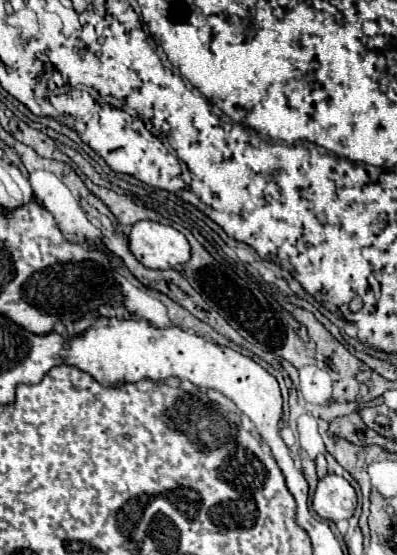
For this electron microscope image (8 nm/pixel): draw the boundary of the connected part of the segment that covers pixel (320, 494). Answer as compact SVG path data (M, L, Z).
M327 474L319 480L313 494L313 510L325 520L347 520L353 516L357 496L353 486L337 474Z

